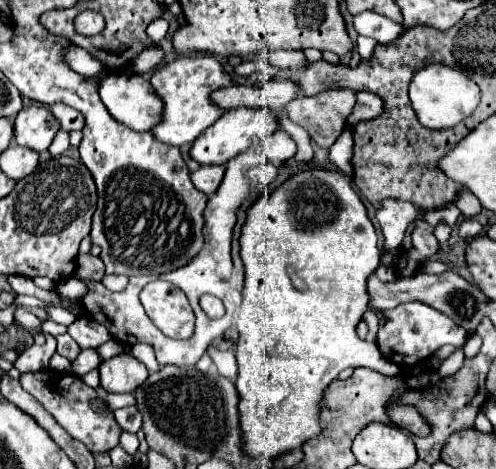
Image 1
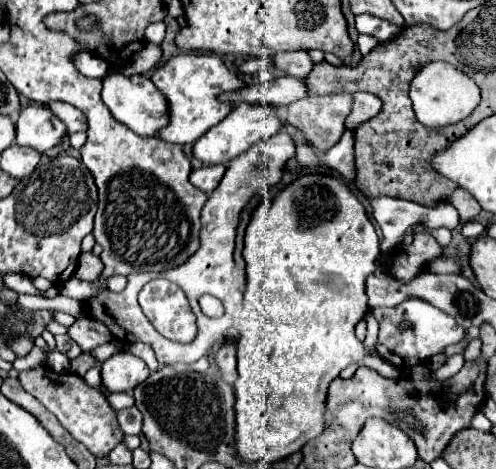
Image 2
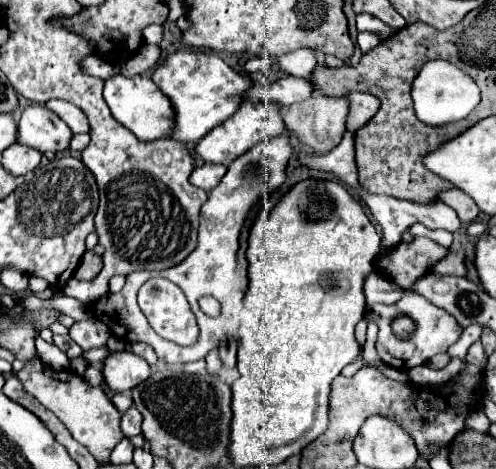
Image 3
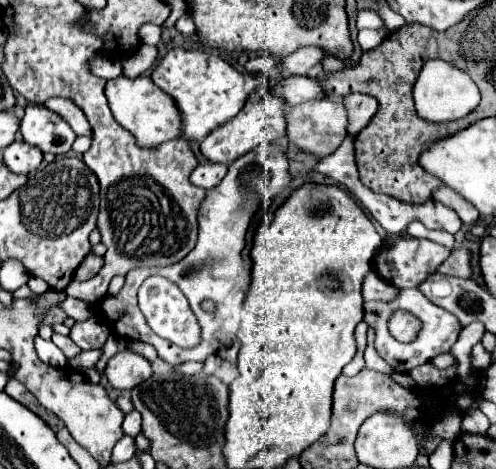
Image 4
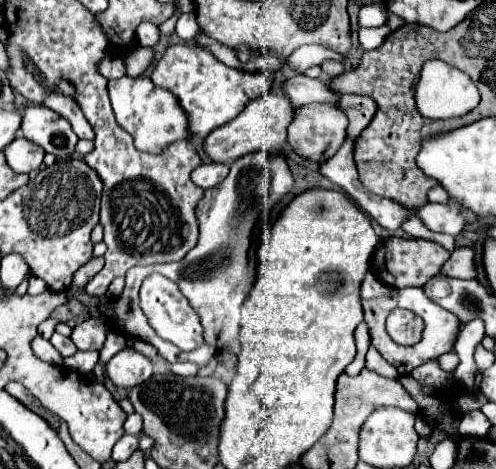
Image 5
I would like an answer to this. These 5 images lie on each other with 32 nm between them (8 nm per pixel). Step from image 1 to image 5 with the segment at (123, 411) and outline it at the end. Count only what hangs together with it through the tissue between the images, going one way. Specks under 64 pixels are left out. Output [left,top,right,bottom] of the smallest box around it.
[124,412,142,434]

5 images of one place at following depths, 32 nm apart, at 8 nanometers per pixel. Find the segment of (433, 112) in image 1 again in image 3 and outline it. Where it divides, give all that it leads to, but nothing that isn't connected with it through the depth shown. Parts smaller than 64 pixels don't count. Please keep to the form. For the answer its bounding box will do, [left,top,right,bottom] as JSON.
[412,60,480,126]

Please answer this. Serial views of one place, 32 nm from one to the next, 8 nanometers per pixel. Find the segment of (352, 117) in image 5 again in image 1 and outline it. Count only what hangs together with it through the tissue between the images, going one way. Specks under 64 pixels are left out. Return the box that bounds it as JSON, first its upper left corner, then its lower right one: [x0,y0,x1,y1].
[348,92,384,124]

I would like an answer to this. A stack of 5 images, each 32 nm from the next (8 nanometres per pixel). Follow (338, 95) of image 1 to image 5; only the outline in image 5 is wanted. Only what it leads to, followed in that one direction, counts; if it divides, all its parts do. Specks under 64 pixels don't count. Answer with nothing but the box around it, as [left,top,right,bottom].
[288,104,348,164]

